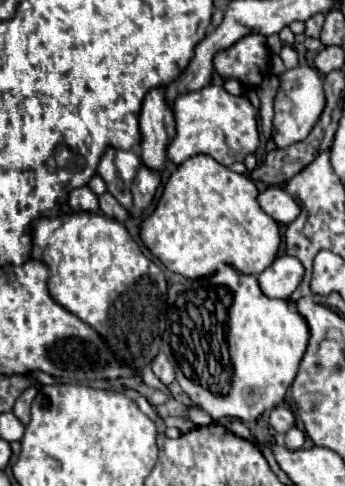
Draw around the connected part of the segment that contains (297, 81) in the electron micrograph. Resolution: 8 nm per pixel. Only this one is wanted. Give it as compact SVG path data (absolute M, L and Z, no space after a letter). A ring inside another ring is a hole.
M298 65L294 69L286 69L280 77L280 87L276 91L274 99L274 143L282 149L292 143L304 141L316 121L320 119L324 107L326 107L326 93L324 93L324 75L310 65Z

